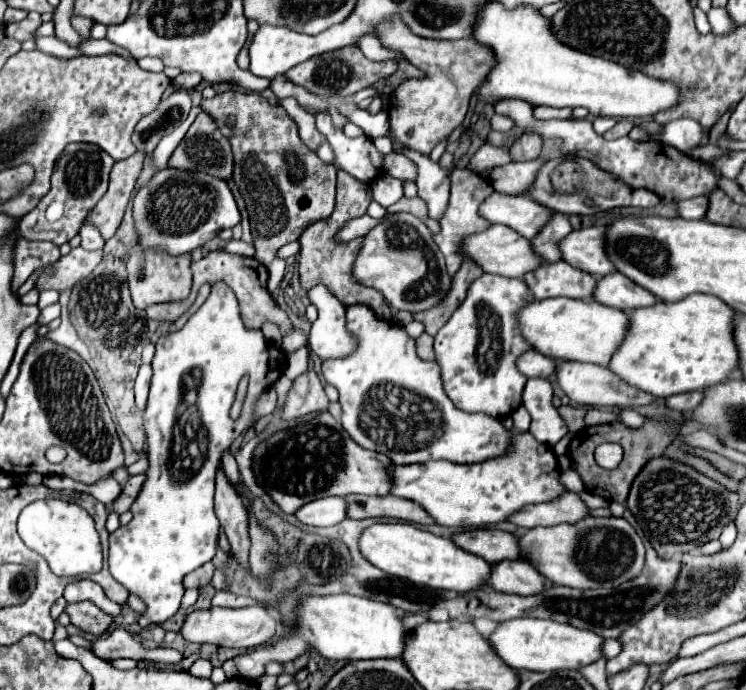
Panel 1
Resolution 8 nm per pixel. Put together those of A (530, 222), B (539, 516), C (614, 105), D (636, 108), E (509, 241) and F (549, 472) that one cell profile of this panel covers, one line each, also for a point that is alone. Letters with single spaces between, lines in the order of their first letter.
A
B
C D
E
F

